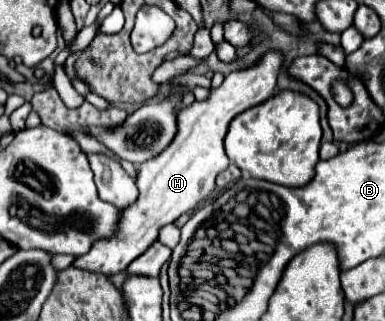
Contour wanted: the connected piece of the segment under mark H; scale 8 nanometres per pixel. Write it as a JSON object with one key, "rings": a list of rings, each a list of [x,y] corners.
{"rings":[[[266,52],[256,66],[228,74],[220,88],[210,90],[208,100],[182,108],[178,114],[178,134],[172,140],[172,146],[168,146],[160,158],[152,158],[152,162],[138,166],[136,186],[140,196],[132,206],[128,206],[128,210],[122,210],[120,234],[116,234],[116,238],[96,242],[96,246],[92,246],[88,254],[76,258],[72,266],[88,272],[104,272],[108,276],[126,270],[132,260],[144,254],[158,240],[162,226],[178,220],[182,214],[196,208],[196,204],[202,202],[208,194],[212,194],[216,188],[216,176],[230,164],[224,152],[224,136],[230,122],[234,116],[252,106],[258,106],[276,92],[280,64],[280,52]]]}

